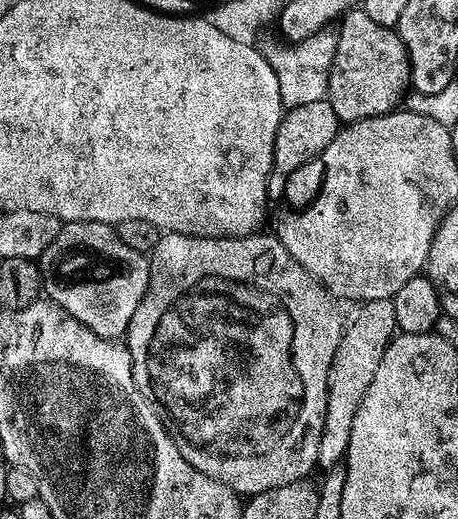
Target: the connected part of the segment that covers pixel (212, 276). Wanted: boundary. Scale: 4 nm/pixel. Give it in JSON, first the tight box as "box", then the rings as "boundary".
{"box":[124,232,344,496],"boundary":[[[255,232],[243,238],[197,238],[187,234],[163,233],[150,258],[150,283],[144,292],[144,300],[140,300],[136,312],[132,312],[132,320],[124,335],[130,350],[136,388],[140,388],[142,395],[158,413],[159,420],[166,425],[176,448],[180,448],[180,456],[184,456],[192,468],[204,472],[204,476],[220,480],[239,496],[268,492],[284,484],[301,482],[310,469],[318,466],[320,436],[324,432],[328,368],[332,364],[332,356],[336,356],[344,329],[342,314],[338,311],[339,303],[334,295],[329,294],[305,268],[296,264],[292,256],[288,256],[288,248],[284,248],[273,233],[262,233]]]}

